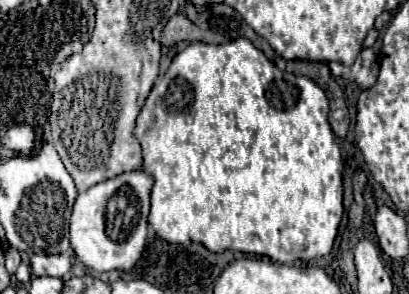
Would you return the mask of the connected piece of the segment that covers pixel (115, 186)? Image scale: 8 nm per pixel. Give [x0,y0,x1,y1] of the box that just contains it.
[70,169,154,271]

